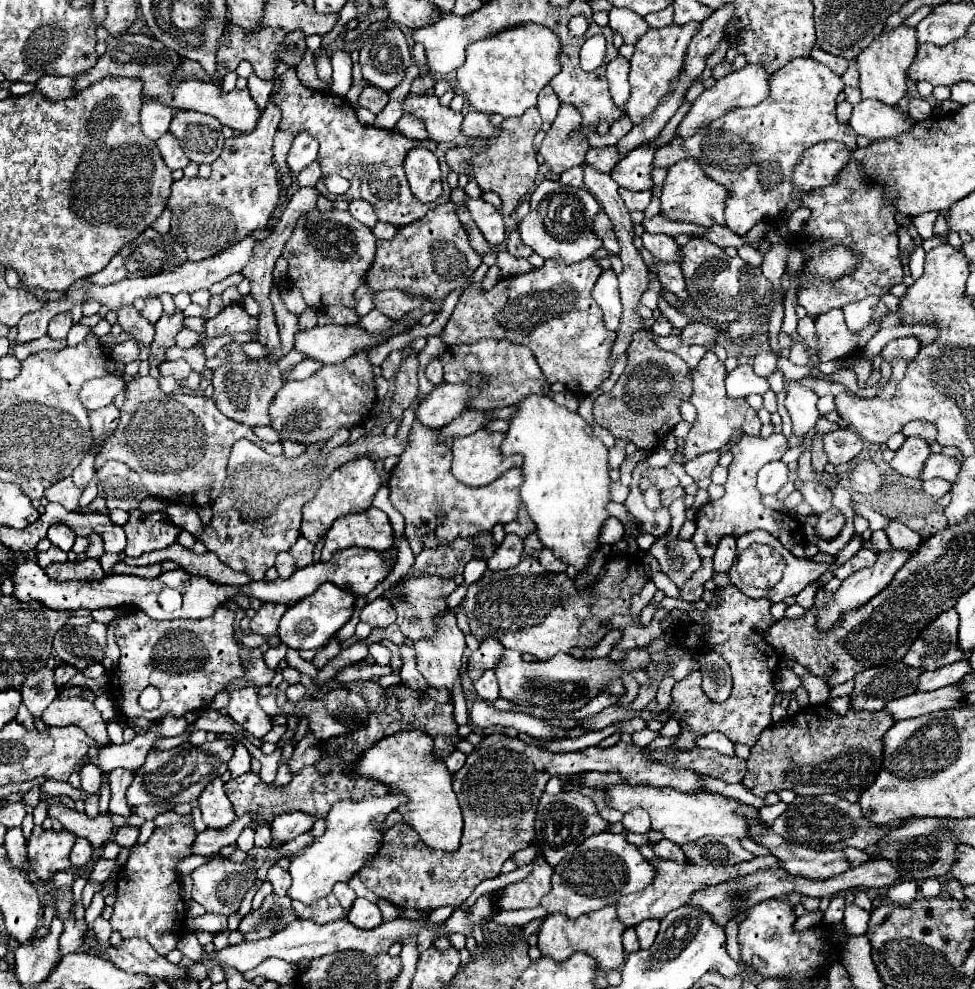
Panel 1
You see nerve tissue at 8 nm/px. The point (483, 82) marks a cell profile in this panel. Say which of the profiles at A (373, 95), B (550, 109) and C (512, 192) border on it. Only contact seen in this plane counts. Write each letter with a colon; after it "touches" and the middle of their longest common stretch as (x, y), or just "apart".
A: apart
B: touches (538, 94)
C: touches (520, 115)

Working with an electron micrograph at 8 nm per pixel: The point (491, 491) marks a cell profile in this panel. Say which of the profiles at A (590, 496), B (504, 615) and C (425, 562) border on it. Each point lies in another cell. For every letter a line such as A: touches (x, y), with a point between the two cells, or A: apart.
A: touches (520, 484)
B: apart
C: touches (446, 544)

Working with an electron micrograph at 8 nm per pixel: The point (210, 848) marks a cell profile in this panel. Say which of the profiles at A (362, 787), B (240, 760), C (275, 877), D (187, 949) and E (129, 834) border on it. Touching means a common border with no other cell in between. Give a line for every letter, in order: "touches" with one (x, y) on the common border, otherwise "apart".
A: touches (245, 815)
B: apart
C: apart
D: apart
E: apart

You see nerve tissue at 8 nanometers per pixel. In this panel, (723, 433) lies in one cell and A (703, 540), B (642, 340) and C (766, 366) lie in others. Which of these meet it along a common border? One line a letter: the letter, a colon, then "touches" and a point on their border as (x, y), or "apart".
A: touches (751, 435)
B: touches (692, 384)
C: apart

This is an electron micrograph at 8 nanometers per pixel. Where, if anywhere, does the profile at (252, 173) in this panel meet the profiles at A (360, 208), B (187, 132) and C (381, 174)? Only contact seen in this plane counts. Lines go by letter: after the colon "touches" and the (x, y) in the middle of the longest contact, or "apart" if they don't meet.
A: apart
B: touches (220, 152)
C: touches (276, 102)

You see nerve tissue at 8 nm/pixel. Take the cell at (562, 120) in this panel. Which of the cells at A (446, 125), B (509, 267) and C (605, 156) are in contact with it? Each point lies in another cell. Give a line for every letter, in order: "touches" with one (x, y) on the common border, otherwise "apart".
A: apart
B: apart
C: touches (585, 155)

